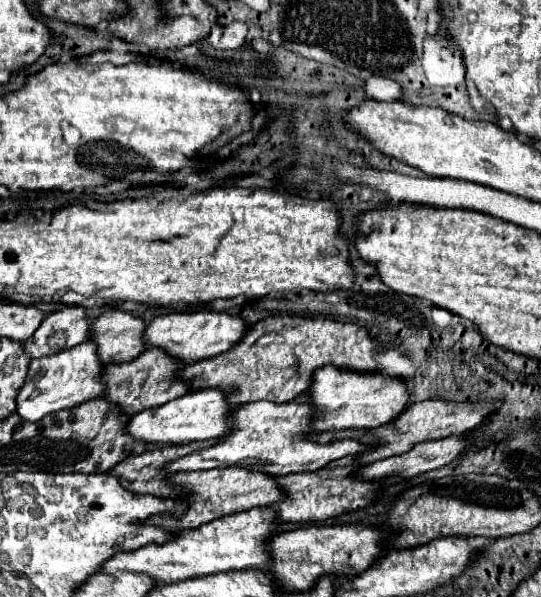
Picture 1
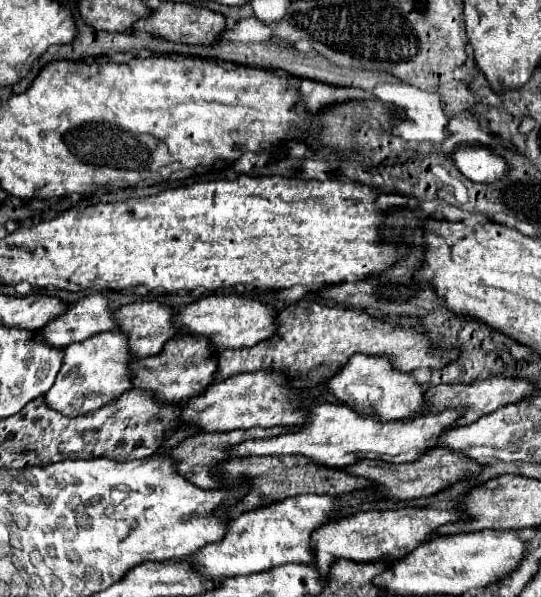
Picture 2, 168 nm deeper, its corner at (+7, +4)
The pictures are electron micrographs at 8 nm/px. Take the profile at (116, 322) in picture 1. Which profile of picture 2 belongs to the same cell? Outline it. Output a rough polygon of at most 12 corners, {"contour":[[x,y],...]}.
{"contour":[[133,302],[113,310],[131,356],[159,354],[173,308]]}

